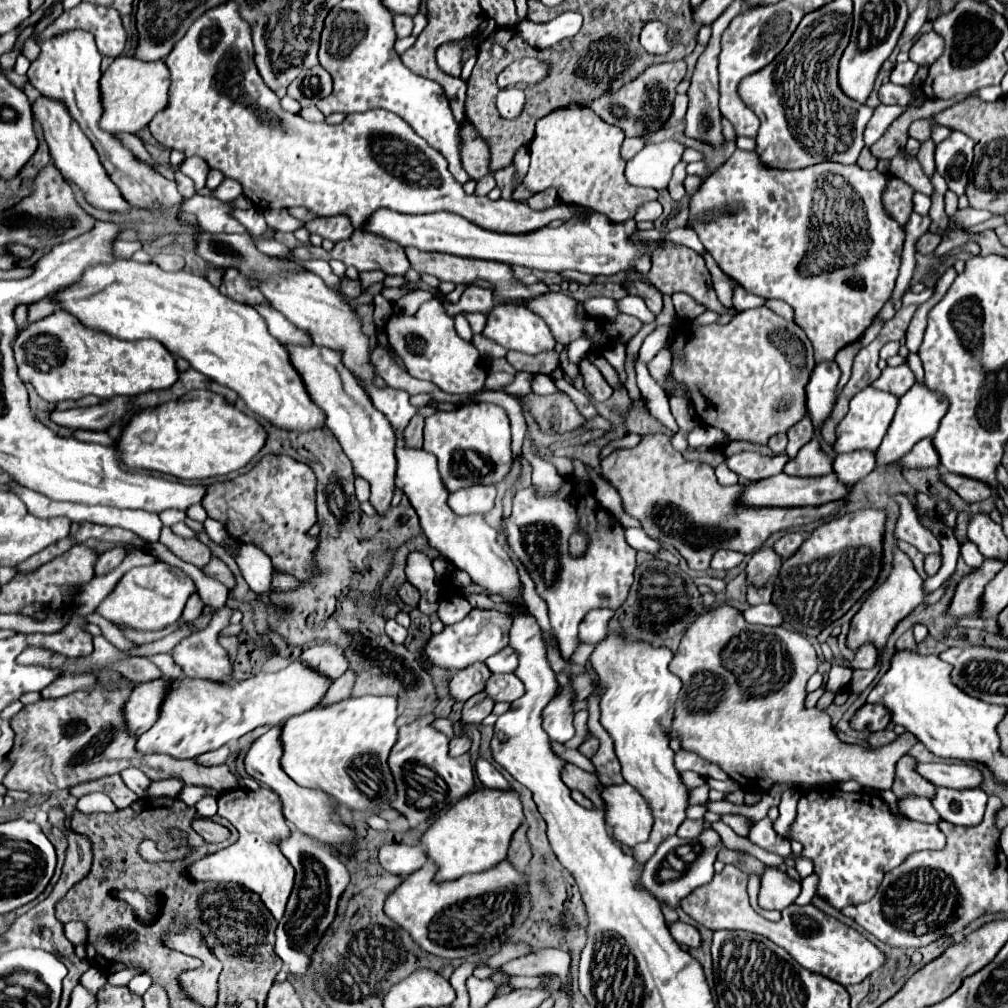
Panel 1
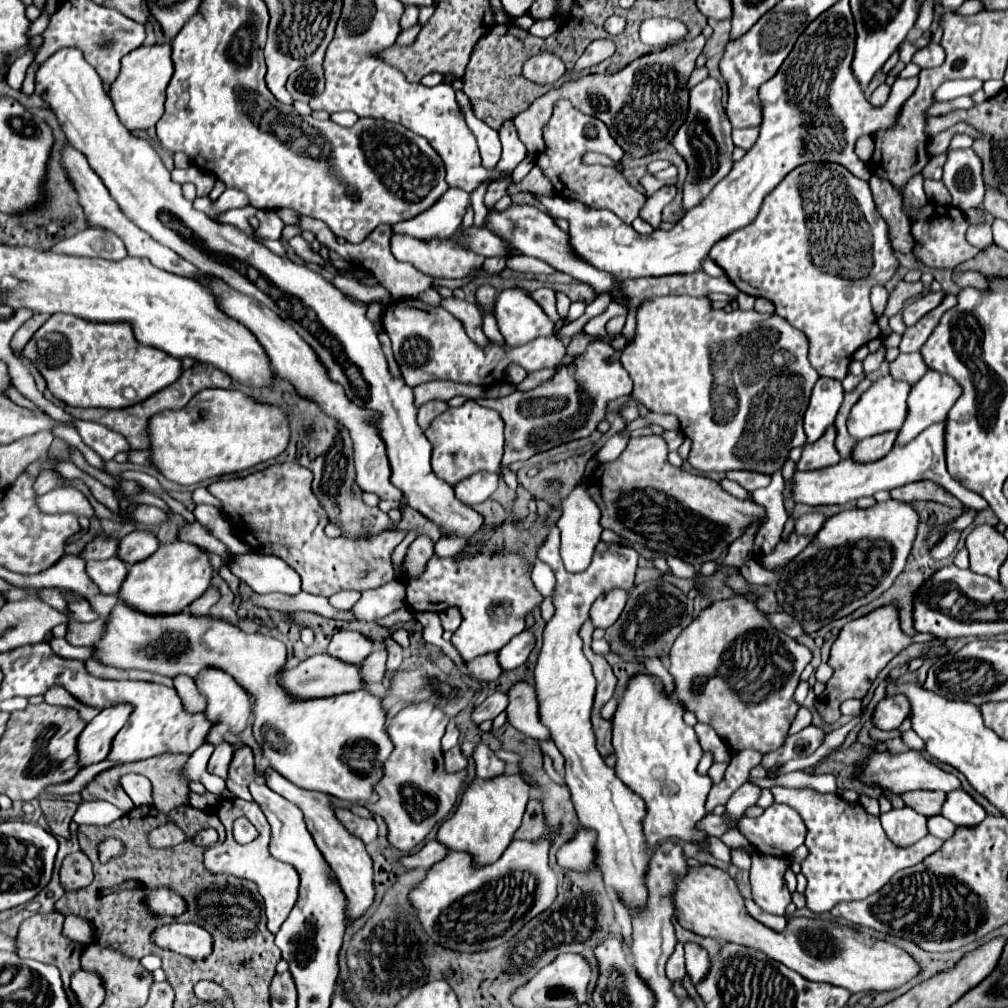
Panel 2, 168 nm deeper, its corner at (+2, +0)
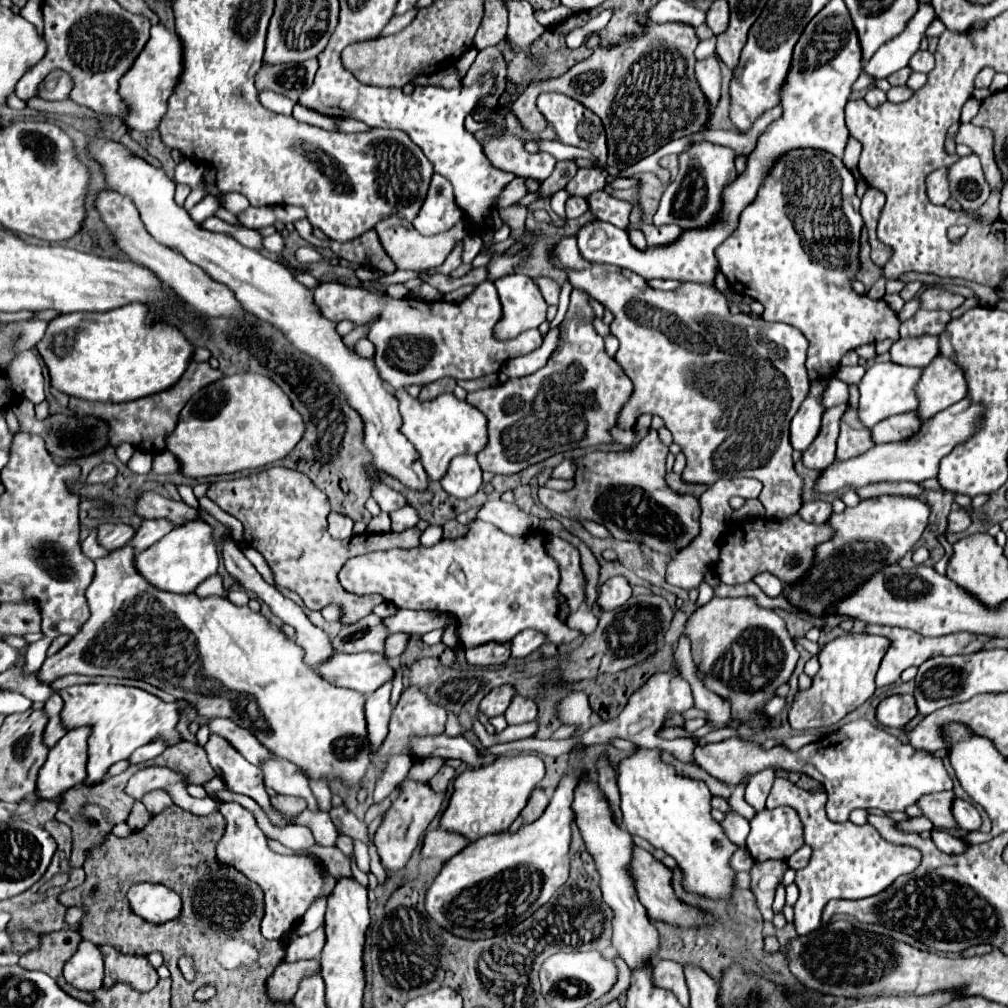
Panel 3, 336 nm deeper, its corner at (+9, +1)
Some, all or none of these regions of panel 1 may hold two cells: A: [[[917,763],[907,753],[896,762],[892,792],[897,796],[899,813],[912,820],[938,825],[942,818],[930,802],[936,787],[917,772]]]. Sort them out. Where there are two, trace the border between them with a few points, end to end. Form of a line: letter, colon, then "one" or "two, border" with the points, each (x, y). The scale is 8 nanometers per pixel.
A: two, border (929, 798), (915, 793), (906, 793), (897, 799)

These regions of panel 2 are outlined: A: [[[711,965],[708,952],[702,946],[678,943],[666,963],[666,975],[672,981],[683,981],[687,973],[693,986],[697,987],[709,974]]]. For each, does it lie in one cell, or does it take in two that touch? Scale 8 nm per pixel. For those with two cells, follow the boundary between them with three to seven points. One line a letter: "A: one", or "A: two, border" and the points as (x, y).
A: two, border (684, 945), (683, 956), (686, 972)

